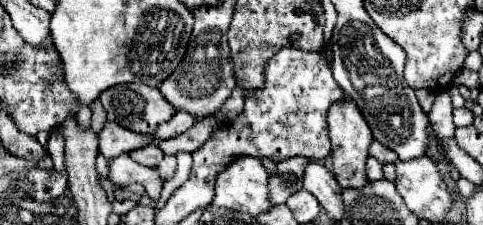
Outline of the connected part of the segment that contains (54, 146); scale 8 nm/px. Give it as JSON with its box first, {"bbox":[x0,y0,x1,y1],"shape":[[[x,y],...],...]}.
{"bbox":[46,128,67,176],"shape":[[[58,128],[50,132],[46,147],[53,159],[54,169],[67,176],[64,162],[64,138]]]}

